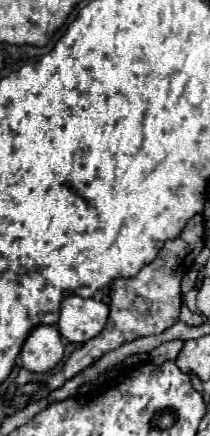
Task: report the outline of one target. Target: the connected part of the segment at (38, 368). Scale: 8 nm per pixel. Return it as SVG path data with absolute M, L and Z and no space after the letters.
M38 325L28 335L20 359L32 373L46 373L64 357L64 339L54 325Z

